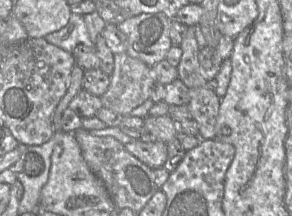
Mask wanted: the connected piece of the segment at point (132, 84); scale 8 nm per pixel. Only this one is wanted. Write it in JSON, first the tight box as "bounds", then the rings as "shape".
{"bounds":[102,52,154,116],"shape":[[[126,52],[114,54],[114,69],[102,105],[122,116],[131,116],[133,109],[150,98],[154,83],[152,67]]]}

